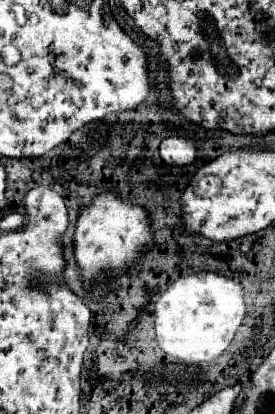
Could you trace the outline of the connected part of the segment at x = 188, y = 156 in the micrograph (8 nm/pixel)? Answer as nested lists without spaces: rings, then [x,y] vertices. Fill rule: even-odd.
[[[169,136],[159,146],[159,154],[161,154],[163,162],[170,166],[193,164],[197,152],[199,152],[199,148],[187,136]]]

